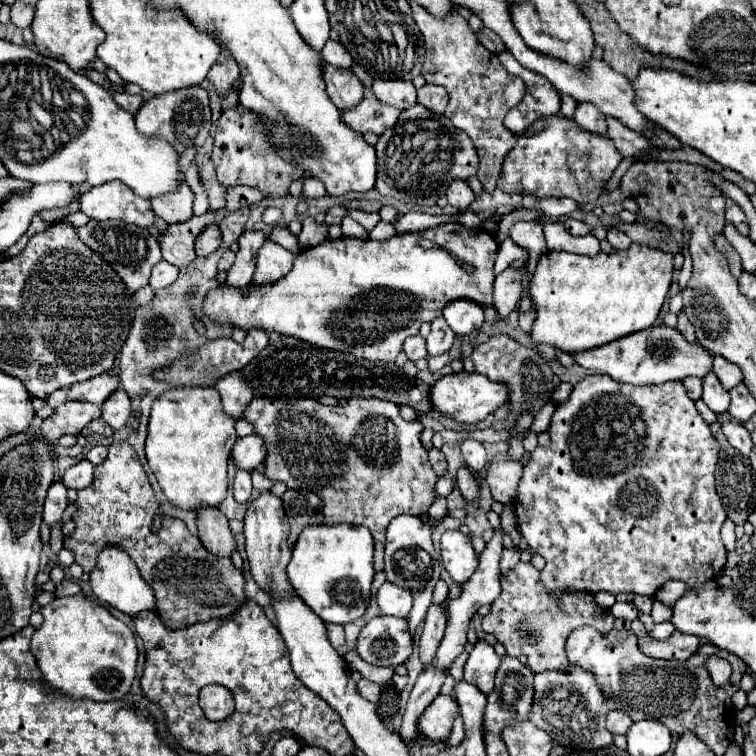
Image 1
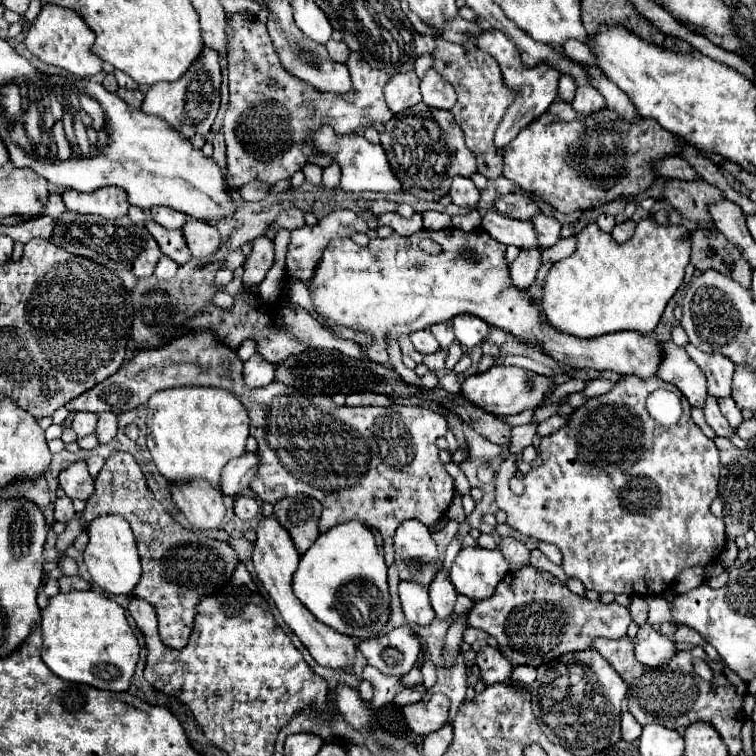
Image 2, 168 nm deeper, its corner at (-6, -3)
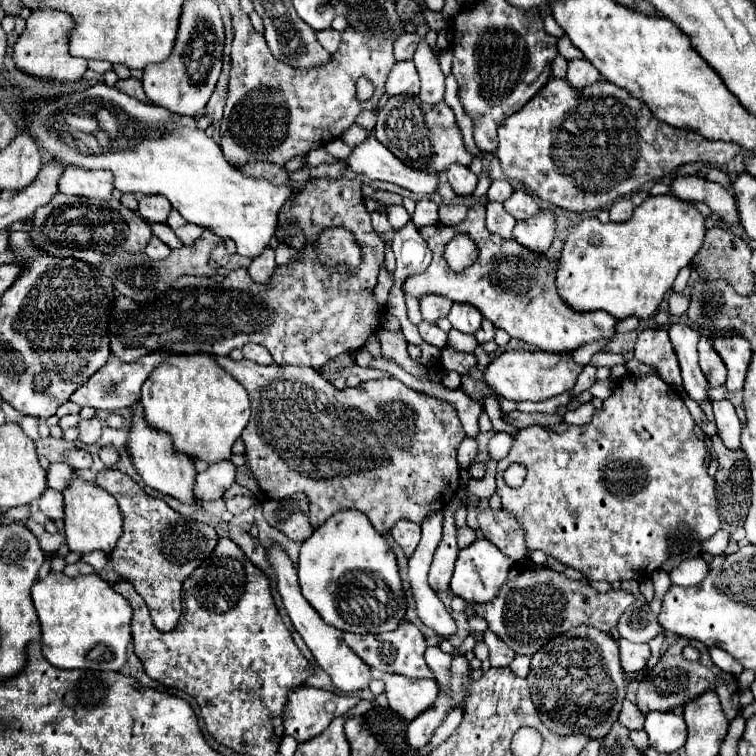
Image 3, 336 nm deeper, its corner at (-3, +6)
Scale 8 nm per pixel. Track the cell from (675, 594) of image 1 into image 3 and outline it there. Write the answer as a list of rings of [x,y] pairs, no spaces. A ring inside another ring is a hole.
[[[720,529],[709,540],[705,540],[701,548],[705,548],[705,552],[711,552],[715,556],[715,554],[723,554],[727,544],[729,544],[729,534]]]

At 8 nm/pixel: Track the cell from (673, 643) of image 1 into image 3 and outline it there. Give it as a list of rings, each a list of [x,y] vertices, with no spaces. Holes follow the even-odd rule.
[[[619,640],[621,650],[621,666],[625,672],[639,672],[647,666],[647,660],[651,656],[649,644],[633,644],[627,640]]]

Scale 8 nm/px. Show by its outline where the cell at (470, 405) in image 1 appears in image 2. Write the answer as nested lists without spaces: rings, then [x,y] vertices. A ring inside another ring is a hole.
[[[494,365],[488,371],[472,375],[462,383],[462,393],[468,401],[472,401],[474,405],[478,405],[484,411],[490,411],[498,417],[516,415],[524,409],[536,409],[538,405],[544,403],[544,399],[548,399],[552,395],[554,389],[556,389],[554,379],[536,375],[528,369],[510,367],[510,365]]]

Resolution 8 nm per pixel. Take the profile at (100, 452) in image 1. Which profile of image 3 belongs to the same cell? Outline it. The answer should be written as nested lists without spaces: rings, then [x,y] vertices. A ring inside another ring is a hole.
[[[71,448],[65,452],[65,462],[75,468],[75,470],[83,470],[83,468],[91,468],[93,460],[91,460],[91,454],[87,450],[81,450],[81,448]]]

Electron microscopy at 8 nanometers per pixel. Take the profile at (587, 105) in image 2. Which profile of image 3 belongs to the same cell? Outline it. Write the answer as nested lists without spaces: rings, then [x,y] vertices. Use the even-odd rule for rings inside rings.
[[[585,58],[583,60],[571,60],[569,62],[569,70],[567,70],[567,82],[575,88],[575,90],[581,90],[581,88],[587,88],[595,82],[601,80],[601,74],[599,70],[587,62]]]

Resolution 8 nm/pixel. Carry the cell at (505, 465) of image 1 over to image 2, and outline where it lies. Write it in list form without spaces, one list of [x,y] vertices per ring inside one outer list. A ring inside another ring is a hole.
[[[528,423],[524,427],[514,427],[512,431],[512,441],[510,441],[510,453],[518,455],[524,451],[524,447],[528,447],[532,443],[532,437],[536,435],[536,425]]]

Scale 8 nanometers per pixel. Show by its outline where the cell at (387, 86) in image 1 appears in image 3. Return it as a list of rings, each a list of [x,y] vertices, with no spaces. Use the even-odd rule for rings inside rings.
[[[411,60],[405,62],[397,62],[387,78],[385,84],[385,92],[387,96],[399,96],[399,94],[407,94],[407,96],[415,96],[419,94],[419,76],[415,70],[415,64]]]

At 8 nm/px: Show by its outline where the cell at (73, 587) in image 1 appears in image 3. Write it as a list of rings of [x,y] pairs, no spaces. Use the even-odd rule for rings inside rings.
[[[75,562],[75,564],[67,564],[65,566],[65,570],[63,570],[63,574],[65,576],[79,576],[79,574],[93,574],[95,570],[93,570],[93,566],[89,566],[89,564],[85,564],[85,562]]]

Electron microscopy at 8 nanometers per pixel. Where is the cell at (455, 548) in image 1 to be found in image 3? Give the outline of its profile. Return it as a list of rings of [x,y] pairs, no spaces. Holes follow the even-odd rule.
[[[485,538],[475,540],[471,546],[463,548],[455,562],[455,572],[451,578],[451,592],[455,596],[461,596],[467,602],[491,602],[495,594],[499,592],[499,586],[507,580],[507,572],[513,566],[511,558],[507,558],[495,544],[487,542]]]

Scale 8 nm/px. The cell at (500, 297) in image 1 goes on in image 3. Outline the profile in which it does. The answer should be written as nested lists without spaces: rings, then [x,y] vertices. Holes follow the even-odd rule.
[[[541,210],[539,216],[517,222],[513,228],[513,238],[527,250],[535,254],[545,254],[555,238],[555,216],[549,210]]]

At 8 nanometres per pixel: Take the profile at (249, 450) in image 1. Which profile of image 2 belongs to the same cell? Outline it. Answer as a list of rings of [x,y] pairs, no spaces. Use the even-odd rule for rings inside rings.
[[[242,455],[238,459],[232,459],[230,463],[226,463],[226,467],[222,469],[222,483],[218,483],[222,495],[238,495],[242,493],[248,483],[254,479],[254,469],[258,465],[258,455]]]

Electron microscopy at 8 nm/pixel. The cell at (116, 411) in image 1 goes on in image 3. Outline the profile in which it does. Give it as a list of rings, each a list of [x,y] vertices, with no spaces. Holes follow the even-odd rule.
[[[93,416],[91,420],[81,420],[79,422],[79,440],[81,442],[87,442],[87,444],[93,444],[99,440],[101,436],[101,418],[99,416]]]

